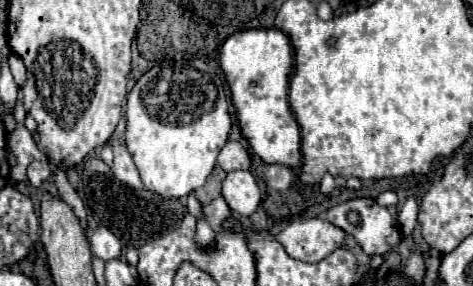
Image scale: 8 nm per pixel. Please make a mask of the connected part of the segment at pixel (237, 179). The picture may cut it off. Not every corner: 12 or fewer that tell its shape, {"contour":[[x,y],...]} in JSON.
{"contour":[[231,171],[223,197],[237,215],[253,215],[261,191],[249,171]]}

